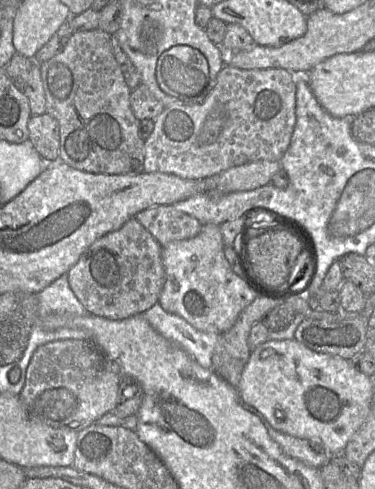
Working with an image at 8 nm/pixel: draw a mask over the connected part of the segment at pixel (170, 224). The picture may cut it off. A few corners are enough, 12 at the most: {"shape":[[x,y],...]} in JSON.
{"shape":[[173,205],[135,219],[161,246],[193,238],[199,220]]}

